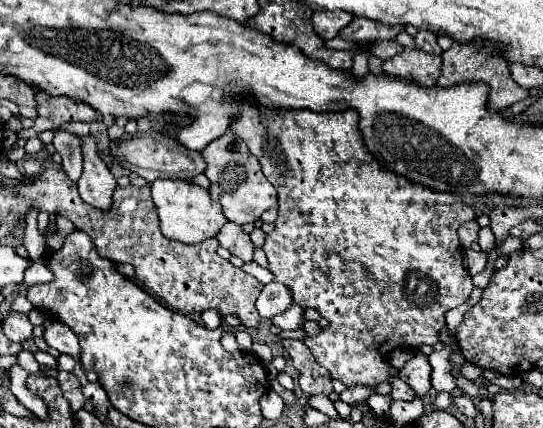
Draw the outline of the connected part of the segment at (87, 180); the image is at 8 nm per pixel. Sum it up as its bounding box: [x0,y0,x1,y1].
[79,135,117,209]

